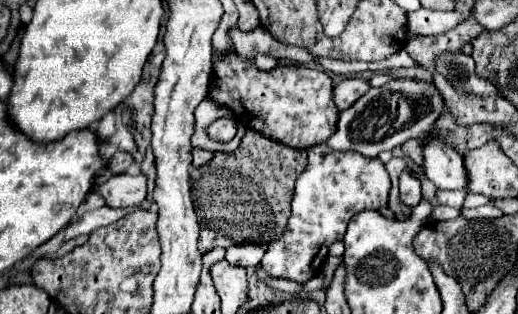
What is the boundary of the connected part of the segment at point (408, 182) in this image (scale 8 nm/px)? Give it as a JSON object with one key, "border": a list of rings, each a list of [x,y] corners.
{"border":[[[409,166],[401,172],[399,190],[401,190],[401,202],[403,204],[407,204],[409,208],[415,208],[419,204],[419,200],[421,200],[421,182]]]}

